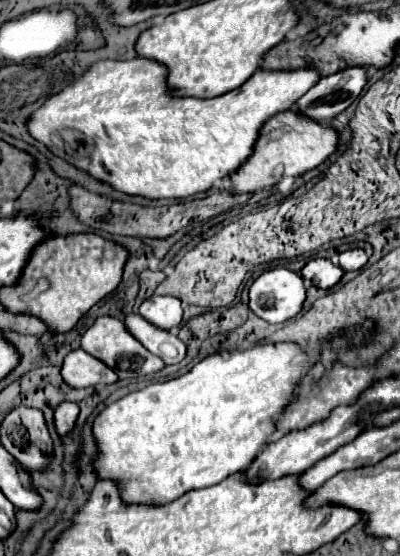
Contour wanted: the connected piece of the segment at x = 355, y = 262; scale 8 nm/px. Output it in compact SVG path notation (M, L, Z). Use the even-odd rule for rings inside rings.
M360 248L346 250L346 252L342 252L338 258L340 258L340 268L342 268L344 272L360 270L360 268L362 268L362 266L368 262L366 252L364 252L364 250L360 250Z

